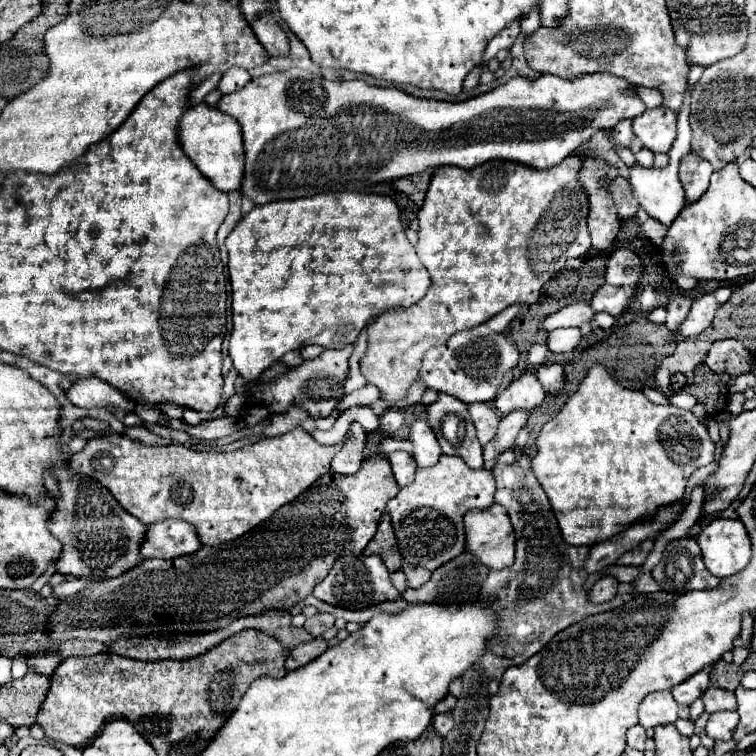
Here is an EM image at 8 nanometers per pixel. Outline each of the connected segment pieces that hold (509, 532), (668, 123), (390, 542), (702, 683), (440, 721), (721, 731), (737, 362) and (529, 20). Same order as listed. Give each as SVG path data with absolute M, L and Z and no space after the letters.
M493 504L487 510L469 510L465 514L465 550L491 570L513 564L515 532L505 508Z
M651 108L633 118L635 136L651 152L669 152L677 134L677 112L667 108Z
M383 512L381 522L379 522L379 528L377 528L375 536L371 538L371 542L367 544L367 548L365 548L363 554L365 554L365 556L371 556L371 554L381 556L389 572L399 570L399 566L401 566L401 556L399 556L399 552L397 552L397 540L395 540L395 536L393 536L391 518L389 518L387 512Z
M697 672L697 676L685 680L685 684L677 684L677 688L673 688L671 692L673 692L677 704L691 706L697 698L701 698L701 692L705 692L707 688L709 688L709 674Z
M451 712L447 714L435 714L433 718L433 730L439 734L439 736L445 736L449 730L453 728L453 718L451 718Z
M715 712L709 716L709 722L705 726L705 734L713 738L715 742L731 740L733 728L737 726L737 712Z
M719 340L707 352L705 364L717 374L723 372L733 376L733 374L749 372L753 358L749 356L743 344L737 344L737 340Z
M531 12L531 16L527 16L525 20L521 20L521 32L523 36L533 34L539 28L539 16L537 12Z

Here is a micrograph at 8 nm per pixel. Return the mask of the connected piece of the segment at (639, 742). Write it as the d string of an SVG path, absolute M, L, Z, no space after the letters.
M637 724L637 726L627 730L627 746L635 748L635 750L643 750L645 748L645 740L647 740L647 736L645 736L645 728L643 726Z

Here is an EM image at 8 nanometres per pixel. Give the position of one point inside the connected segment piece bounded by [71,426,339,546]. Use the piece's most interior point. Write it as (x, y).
(223, 494)

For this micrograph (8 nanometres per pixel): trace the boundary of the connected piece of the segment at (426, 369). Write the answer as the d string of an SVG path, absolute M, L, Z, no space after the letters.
M479 324L475 328L457 332L447 344L431 348L423 362L421 362L421 380L437 390L451 394L465 404L473 402L485 402L485 400L495 400L503 374L517 366L519 362L519 352L517 348L503 336L493 330L489 330L485 324Z

